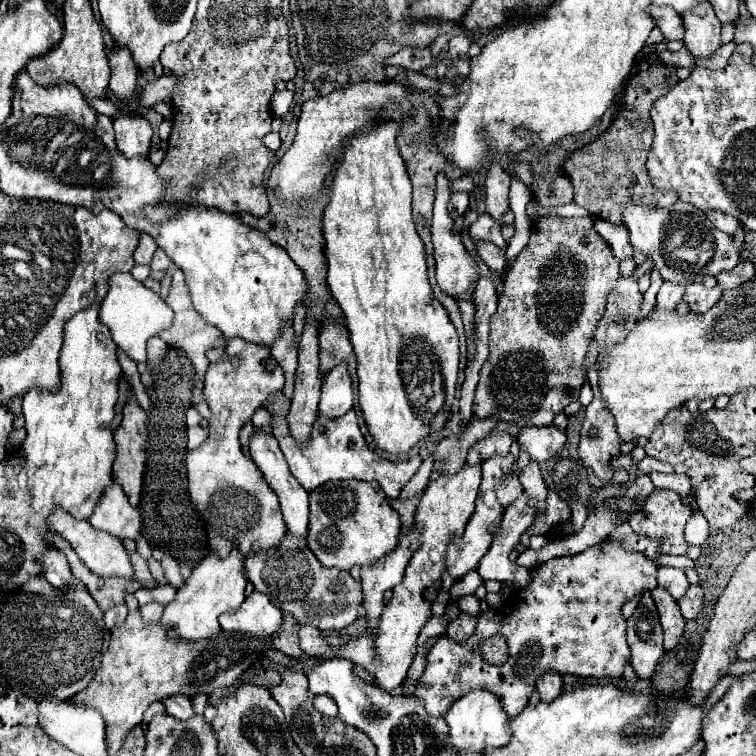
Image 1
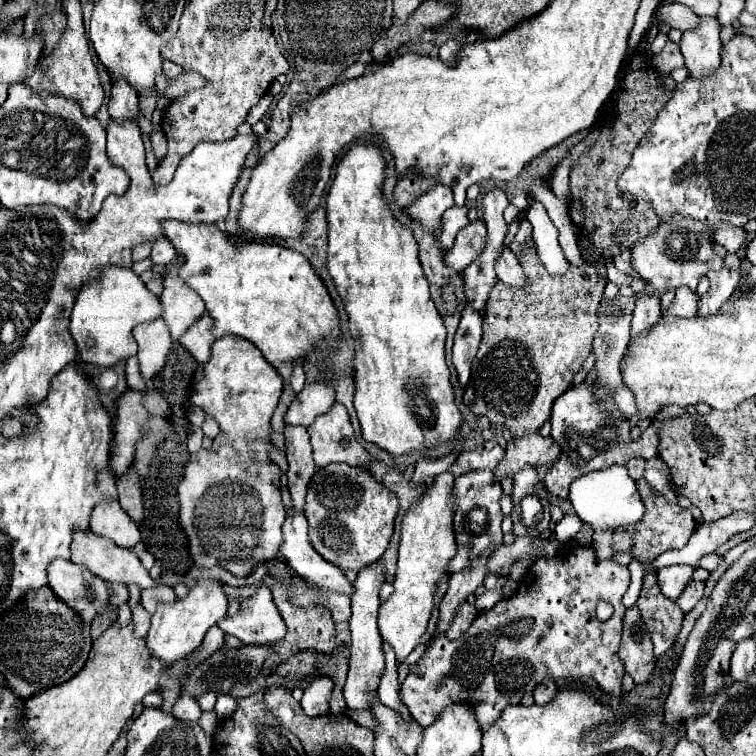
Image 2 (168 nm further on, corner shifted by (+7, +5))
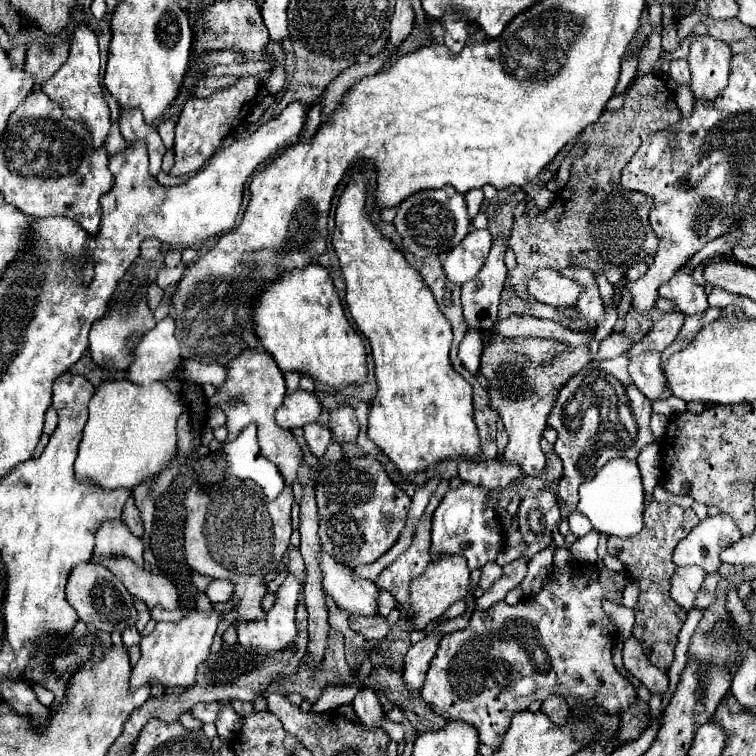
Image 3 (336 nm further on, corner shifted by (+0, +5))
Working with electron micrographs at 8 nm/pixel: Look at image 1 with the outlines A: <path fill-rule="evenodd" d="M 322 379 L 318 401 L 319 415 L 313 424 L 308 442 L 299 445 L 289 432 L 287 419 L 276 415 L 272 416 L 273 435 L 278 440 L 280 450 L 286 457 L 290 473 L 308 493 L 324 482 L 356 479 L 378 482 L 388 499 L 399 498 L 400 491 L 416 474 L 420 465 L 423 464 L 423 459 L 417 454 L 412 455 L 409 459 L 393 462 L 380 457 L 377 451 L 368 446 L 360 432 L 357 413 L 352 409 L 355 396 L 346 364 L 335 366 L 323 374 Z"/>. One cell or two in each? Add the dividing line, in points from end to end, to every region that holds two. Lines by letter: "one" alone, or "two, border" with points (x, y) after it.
A: two, border (351, 409), (334, 418), (319, 415)

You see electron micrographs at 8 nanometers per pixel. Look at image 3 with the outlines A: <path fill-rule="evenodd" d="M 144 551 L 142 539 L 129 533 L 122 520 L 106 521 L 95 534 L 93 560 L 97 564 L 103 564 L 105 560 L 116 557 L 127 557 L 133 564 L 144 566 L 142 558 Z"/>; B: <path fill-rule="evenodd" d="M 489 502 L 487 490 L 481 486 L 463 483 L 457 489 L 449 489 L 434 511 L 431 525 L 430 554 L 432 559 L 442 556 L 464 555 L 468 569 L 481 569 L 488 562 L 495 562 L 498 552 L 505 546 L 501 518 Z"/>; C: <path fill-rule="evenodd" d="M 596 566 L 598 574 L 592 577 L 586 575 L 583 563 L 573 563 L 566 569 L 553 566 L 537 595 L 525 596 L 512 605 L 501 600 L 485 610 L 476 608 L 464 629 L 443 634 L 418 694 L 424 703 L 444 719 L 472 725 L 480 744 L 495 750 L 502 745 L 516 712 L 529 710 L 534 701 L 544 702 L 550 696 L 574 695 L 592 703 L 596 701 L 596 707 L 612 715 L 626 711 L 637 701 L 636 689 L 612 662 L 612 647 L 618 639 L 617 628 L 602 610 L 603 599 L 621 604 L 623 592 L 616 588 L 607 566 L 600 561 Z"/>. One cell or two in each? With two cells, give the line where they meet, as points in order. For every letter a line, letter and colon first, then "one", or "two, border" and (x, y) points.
A: one
B: one
C: one

